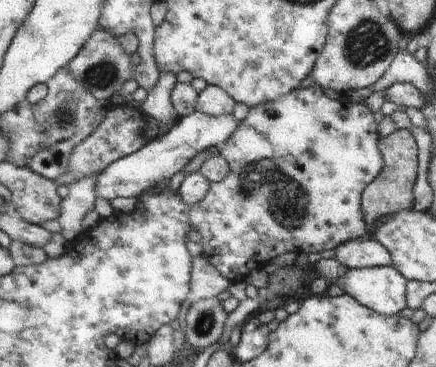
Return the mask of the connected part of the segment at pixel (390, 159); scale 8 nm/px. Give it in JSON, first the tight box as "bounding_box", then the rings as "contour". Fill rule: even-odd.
{"bounding_box":[362,129,419,227],"contour":[[[396,129],[390,135],[380,137],[380,151],[385,159],[384,171],[369,184],[362,196],[364,217],[369,227],[383,216],[396,215],[412,208],[412,186],[419,170],[416,144],[409,130]]]}

